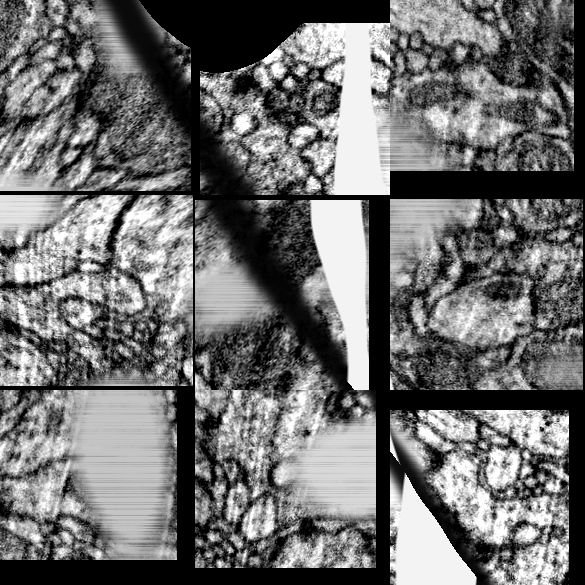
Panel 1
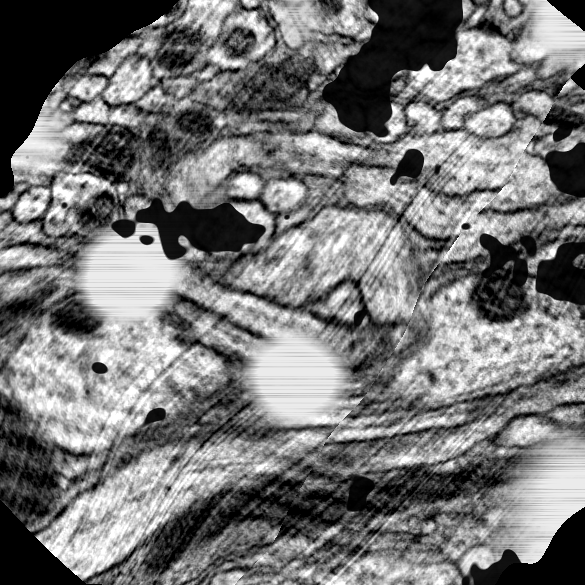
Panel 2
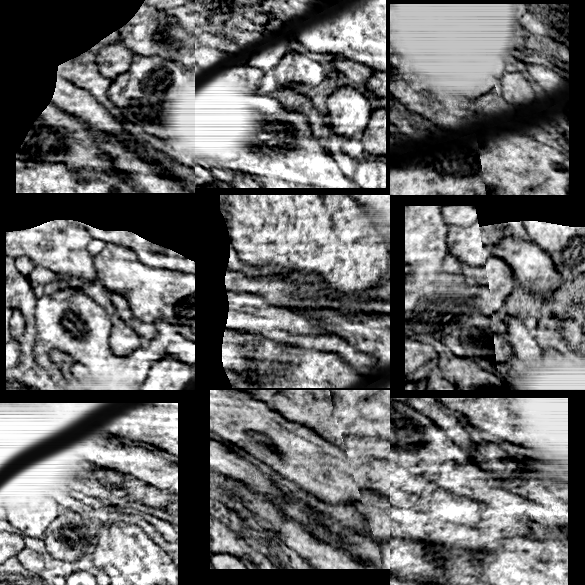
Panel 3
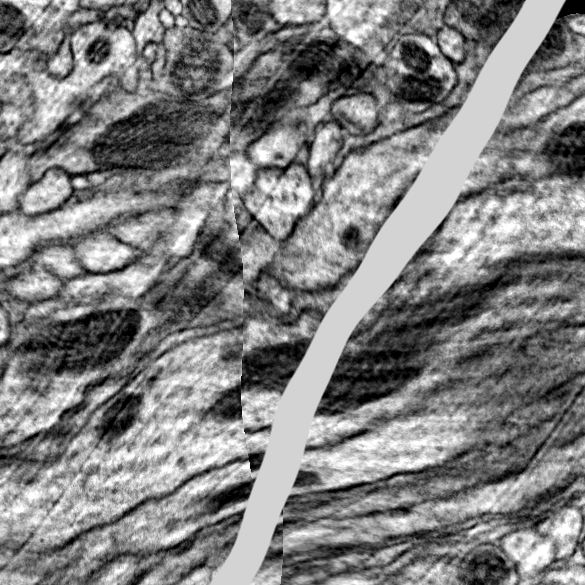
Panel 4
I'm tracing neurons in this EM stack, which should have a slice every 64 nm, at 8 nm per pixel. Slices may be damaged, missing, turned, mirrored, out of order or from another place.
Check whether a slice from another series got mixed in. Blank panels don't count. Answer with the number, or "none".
1

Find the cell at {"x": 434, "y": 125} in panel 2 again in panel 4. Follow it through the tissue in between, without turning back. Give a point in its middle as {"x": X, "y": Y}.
{"x": 62, "y": 262}

